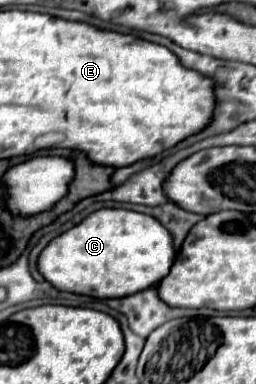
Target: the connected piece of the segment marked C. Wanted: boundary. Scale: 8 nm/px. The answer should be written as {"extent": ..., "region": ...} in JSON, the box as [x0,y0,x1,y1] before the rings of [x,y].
{"extent":[38,208,174,298],"region":[[[102,208],[54,238],[40,254],[38,268],[58,290],[92,298],[124,298],[160,284],[174,260],[174,238],[154,216],[122,208]]]}

